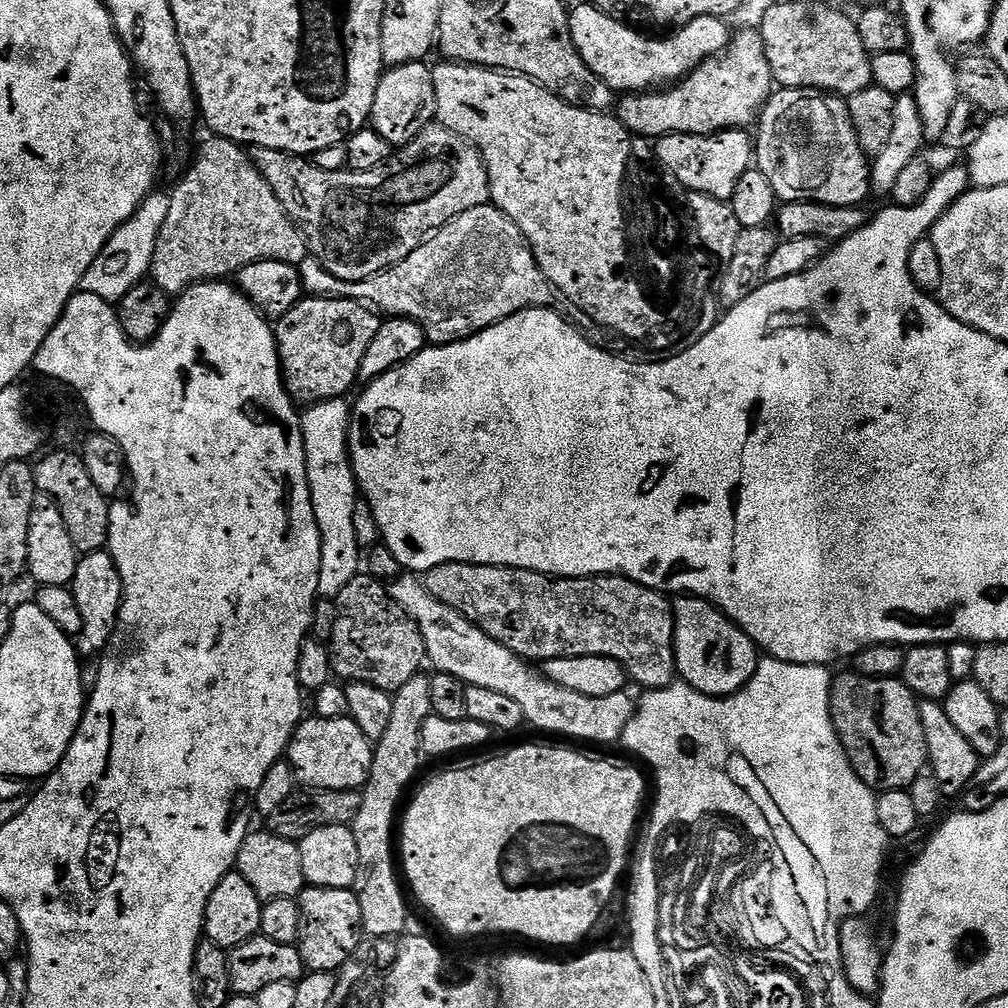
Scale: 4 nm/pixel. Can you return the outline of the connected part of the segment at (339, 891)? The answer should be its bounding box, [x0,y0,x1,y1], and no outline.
[298,887,362,973]

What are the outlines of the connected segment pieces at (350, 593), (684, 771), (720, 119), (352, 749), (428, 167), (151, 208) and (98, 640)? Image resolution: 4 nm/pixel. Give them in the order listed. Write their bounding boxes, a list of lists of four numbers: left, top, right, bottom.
[[330,576,426,693],[619,658,890,999],[618,31,773,138],[286,714,373,792],[250,122,490,282],[80,191,171,302],[71,550,124,657]]

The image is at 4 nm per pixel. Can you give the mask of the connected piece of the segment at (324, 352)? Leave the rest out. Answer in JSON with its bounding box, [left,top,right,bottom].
[274,296,381,406]

